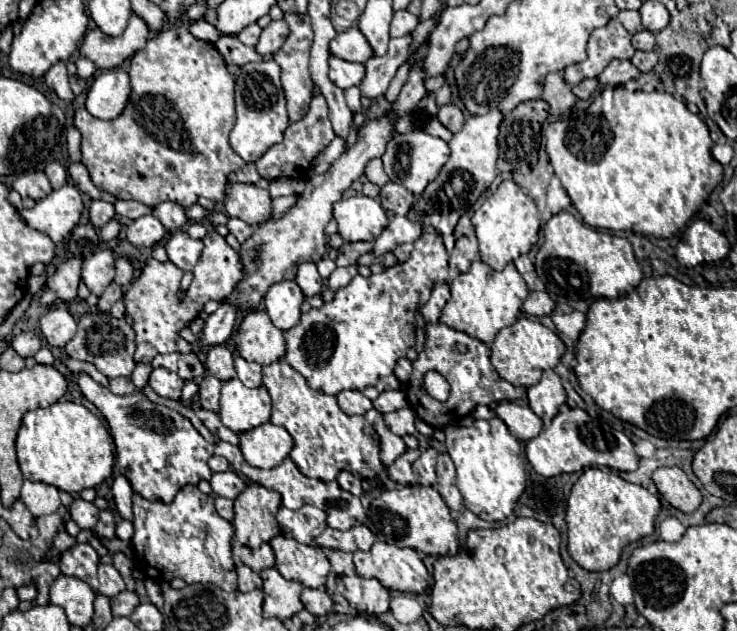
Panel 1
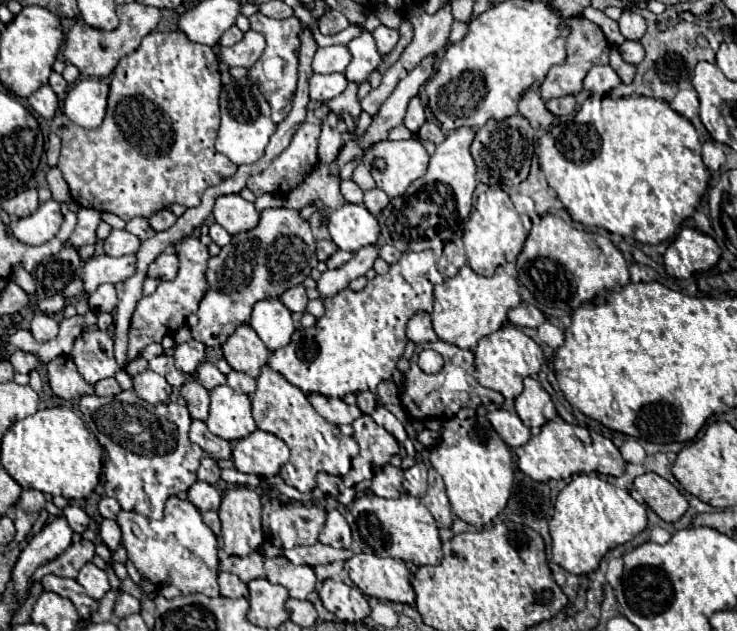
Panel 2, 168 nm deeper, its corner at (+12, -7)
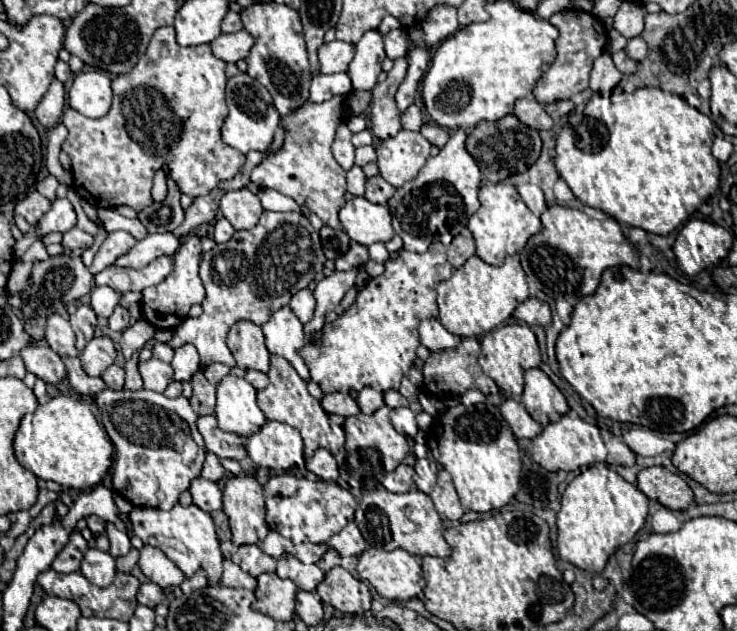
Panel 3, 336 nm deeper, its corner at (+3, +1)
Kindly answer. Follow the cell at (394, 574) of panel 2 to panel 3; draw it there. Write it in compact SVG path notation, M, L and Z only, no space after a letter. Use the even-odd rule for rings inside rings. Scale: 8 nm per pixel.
M369 548L359 556L359 564L357 564L357 572L363 580L367 580L377 592L379 596L387 598L387 600L409 600L409 598L421 598L423 596L423 574L421 569L421 559L417 556L405 552L405 550L379 550L379 548Z

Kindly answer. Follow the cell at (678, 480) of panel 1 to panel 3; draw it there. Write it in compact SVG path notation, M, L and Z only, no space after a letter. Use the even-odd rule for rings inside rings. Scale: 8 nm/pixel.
M649 466L641 470L637 476L637 488L671 510L687 510L693 502L693 492L687 482L663 466Z

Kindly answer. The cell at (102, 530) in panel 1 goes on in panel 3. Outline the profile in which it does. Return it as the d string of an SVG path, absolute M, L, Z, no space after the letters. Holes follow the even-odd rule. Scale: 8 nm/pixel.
M73 532L69 536L69 542L63 546L63 550L53 560L53 564L51 564L53 570L57 570L57 572L77 572L85 550L87 550L85 538L79 532Z

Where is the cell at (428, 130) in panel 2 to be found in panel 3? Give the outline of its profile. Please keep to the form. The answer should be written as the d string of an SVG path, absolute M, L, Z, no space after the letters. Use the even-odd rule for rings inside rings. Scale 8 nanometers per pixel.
M425 124L425 126L421 128L421 134L423 134L423 138L427 138L427 140L429 140L433 146L437 146L437 148L443 148L445 142L449 140L449 132L447 132L445 128L437 126L437 124Z

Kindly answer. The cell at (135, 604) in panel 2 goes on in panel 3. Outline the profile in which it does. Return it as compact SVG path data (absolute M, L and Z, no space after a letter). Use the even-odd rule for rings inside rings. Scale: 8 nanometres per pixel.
M145 582L145 584L141 584L141 588L137 592L137 600L139 600L139 604L145 604L149 608L155 608L157 604L165 602L165 594L163 594L163 590L161 590L159 584Z

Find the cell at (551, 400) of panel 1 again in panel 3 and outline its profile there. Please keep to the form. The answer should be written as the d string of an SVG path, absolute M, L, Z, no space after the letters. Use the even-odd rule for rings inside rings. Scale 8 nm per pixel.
M531 368L525 372L525 390L521 402L525 404L529 416L541 426L557 422L557 418L569 410L565 396L541 368Z

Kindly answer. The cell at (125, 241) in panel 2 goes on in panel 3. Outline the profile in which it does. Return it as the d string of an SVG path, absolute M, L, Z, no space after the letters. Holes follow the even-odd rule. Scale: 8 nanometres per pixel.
M109 232L107 240L101 244L99 252L95 254L93 264L89 266L91 274L101 272L103 268L111 266L121 254L125 254L137 240L129 232Z

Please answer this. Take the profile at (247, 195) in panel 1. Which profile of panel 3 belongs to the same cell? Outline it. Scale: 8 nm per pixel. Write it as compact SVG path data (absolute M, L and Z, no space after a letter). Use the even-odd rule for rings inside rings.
M247 188L225 192L219 208L235 230L251 230L253 226L257 226L263 212L259 198Z

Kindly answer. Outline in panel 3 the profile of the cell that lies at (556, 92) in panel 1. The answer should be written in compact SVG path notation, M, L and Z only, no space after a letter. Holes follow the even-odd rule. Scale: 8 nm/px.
M519 98L515 102L513 116L517 116L519 122L533 130L551 130L555 124L553 118L545 112L543 104L539 104L535 98Z

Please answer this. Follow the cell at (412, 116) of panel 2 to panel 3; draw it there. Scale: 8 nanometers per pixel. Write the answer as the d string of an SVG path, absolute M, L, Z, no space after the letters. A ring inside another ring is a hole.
M413 104L413 106L409 106L405 112L401 112L401 126L405 128L405 130L419 130L421 128L421 124L423 124L423 116L421 116L421 110Z

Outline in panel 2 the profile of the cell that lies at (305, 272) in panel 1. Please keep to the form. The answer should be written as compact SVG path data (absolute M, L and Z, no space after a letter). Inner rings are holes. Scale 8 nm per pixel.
M300 284L300 286L292 286L288 288L280 300L284 302L284 306L290 310L290 312L304 312L306 310L306 304L308 304L308 296L306 296L306 288Z

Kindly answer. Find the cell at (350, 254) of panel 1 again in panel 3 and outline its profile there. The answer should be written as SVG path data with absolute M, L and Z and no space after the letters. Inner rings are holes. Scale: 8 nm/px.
M351 242L349 252L335 262L335 270L355 270L355 268L365 266L367 260L369 260L367 248L361 246L361 244L357 244L357 242Z

